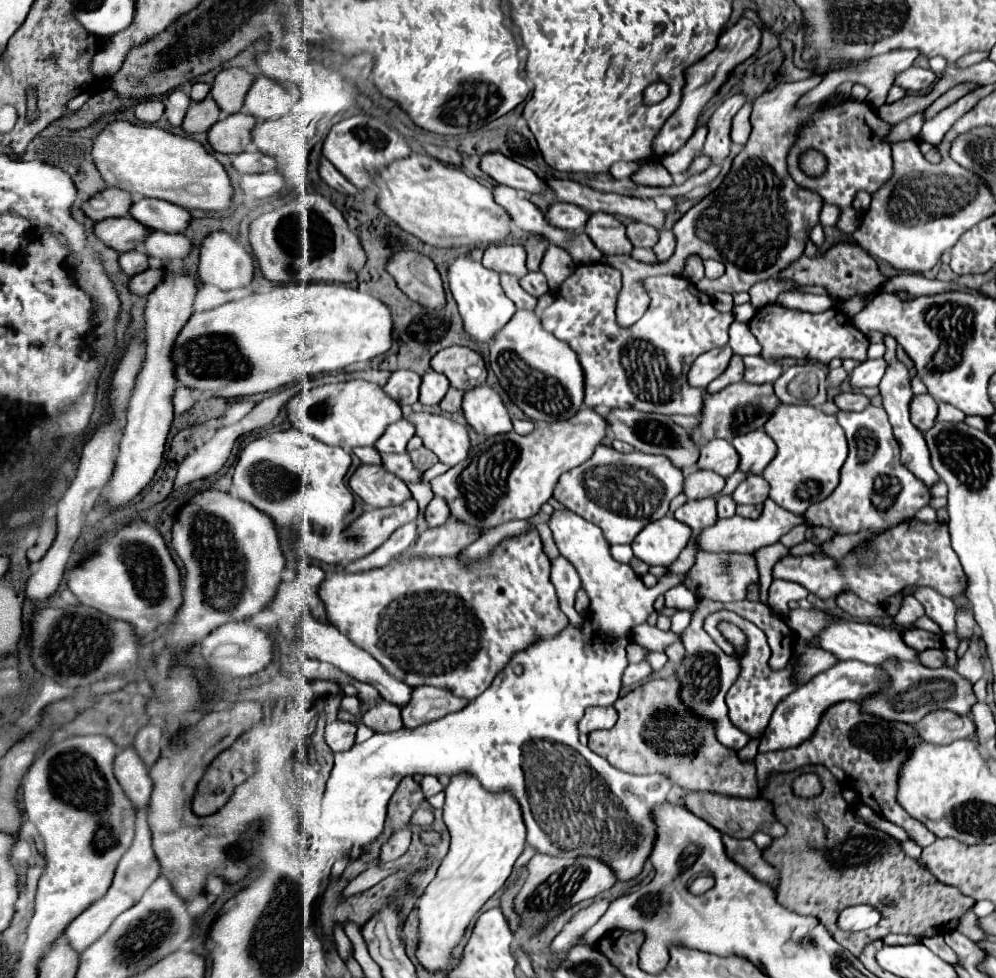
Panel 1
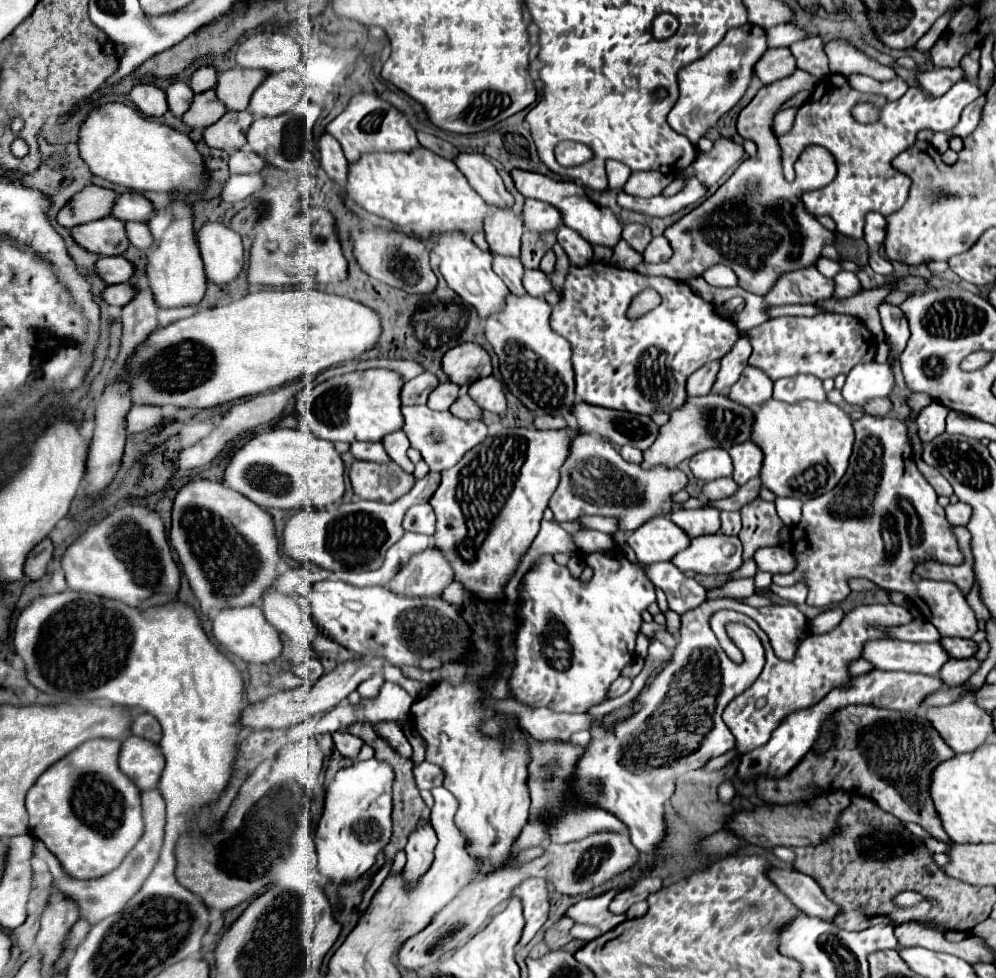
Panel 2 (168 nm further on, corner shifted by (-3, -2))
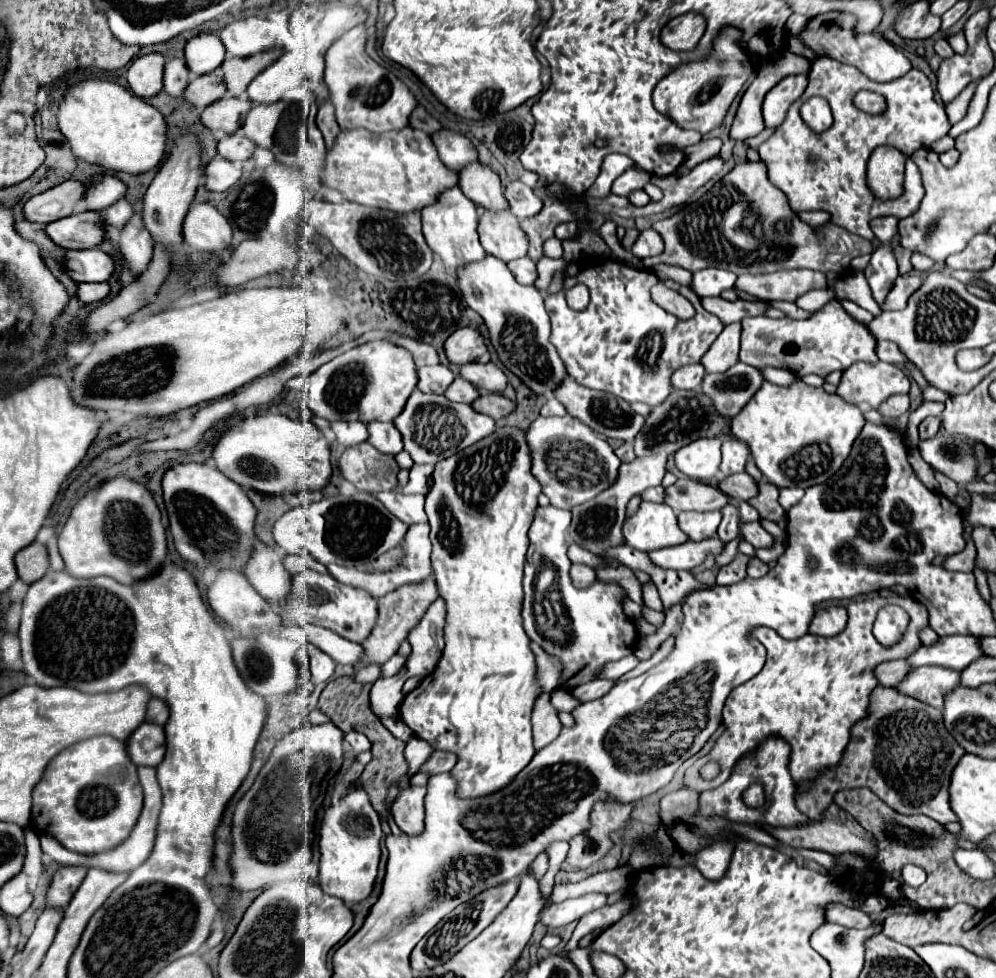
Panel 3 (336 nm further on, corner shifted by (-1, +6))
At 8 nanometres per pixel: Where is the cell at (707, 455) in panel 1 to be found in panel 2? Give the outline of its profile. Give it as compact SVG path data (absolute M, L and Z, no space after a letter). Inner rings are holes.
M723 448L703 450L701 454L695 454L691 458L689 466L691 466L693 476L703 480L703 482L733 474L733 460L731 460L729 452Z

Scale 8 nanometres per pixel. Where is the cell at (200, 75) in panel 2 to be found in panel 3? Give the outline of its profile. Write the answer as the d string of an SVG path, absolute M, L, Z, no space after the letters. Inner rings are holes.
M201 32L185 44L185 58L193 74L207 74L221 66L225 58L225 46L221 44L219 36L211 32Z

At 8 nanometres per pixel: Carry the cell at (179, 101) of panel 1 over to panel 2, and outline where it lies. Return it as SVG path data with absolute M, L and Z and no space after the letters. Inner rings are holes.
M173 80L171 86L167 88L169 110L171 110L177 118L181 118L181 116L189 110L189 106L191 106L191 102L193 102L193 96L195 96L193 90L191 90L185 82Z

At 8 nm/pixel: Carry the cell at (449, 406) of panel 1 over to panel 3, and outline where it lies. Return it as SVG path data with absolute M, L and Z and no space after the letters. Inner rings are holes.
M483 394L481 398L477 398L473 402L473 408L477 412L483 412L483 414L495 418L495 420L511 414L515 410L515 406L517 406L517 402L505 398L503 394Z

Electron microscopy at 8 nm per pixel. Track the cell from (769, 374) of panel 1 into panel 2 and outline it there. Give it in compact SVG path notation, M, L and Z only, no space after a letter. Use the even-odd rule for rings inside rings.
M747 366L741 378L731 386L729 398L749 408L757 408L771 398L771 392L773 392L773 380L763 370Z

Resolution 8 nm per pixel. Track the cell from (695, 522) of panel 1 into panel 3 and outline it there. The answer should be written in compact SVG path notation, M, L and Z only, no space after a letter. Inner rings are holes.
M681 512L677 516L679 528L689 536L689 540L705 540L717 534L717 526L721 522L719 512Z

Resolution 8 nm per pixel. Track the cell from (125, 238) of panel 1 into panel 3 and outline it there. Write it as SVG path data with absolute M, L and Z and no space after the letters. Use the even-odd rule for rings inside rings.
M83 212L77 216L67 216L45 226L45 234L61 248L79 250L95 248L103 236L103 220L97 212Z

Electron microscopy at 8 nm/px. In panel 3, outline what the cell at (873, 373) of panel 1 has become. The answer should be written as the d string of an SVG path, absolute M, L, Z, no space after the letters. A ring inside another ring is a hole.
M857 362L843 372L837 396L849 404L865 402L871 408L879 408L893 394L909 394L909 386L907 374L895 364Z

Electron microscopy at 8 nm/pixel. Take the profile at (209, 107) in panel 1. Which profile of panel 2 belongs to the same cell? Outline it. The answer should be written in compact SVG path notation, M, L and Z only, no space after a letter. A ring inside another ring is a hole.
M207 90L205 94L197 94L191 102L191 108L183 114L183 122L189 128L207 128L215 124L227 112L225 104L215 96L215 90Z

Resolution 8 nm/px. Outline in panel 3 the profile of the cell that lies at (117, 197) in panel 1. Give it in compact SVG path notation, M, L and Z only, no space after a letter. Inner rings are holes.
M67 180L51 190L31 196L23 206L23 216L29 222L49 224L71 214L71 208L85 194L85 186L75 180Z

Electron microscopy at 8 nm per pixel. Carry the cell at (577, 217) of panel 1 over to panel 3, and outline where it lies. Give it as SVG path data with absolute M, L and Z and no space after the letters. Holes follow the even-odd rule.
M513 180L509 184L505 184L503 190L507 202L509 202L509 210L521 220L521 218L529 218L533 214L537 214L543 208L543 202L539 202L539 196L523 182Z

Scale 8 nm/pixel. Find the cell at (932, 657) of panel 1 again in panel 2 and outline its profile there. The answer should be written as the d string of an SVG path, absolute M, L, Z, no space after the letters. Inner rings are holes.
M951 658L939 670L939 678L949 686L957 686L957 684L967 682L969 676L977 670L977 666L979 666L979 662L975 658L963 658L963 660Z

